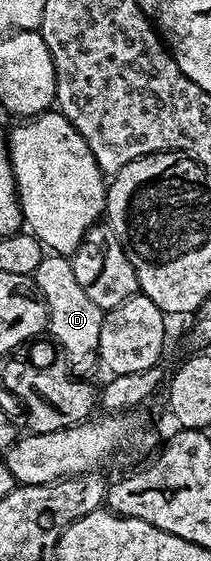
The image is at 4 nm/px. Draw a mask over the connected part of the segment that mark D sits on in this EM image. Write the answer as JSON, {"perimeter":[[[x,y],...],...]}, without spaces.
{"perimeter":[[[43,254],[40,265],[36,265],[32,278],[34,284],[38,286],[38,292],[42,294],[43,301],[46,302],[48,335],[51,335],[62,346],[69,370],[75,376],[85,376],[85,371],[92,370],[94,366],[97,368],[100,363],[98,350],[104,314],[102,307],[88,298],[88,293],[84,293],[80,281],[76,281],[74,264],[65,255]]]}

